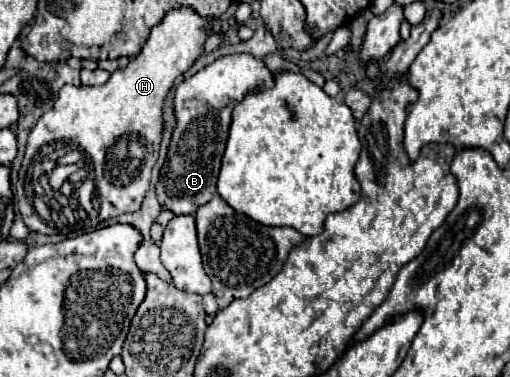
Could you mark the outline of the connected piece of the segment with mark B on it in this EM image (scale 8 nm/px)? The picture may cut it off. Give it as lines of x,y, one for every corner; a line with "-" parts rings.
241,52
217,58
215,62
211,62
197,74
185,78
177,86
177,126
167,152
167,162
163,164
157,182
157,198
163,208
169,208
177,216
193,214
199,206
207,204
215,196
221,158
227,144
227,132
231,126
231,112
247,94
251,94
253,90
261,90
263,80
271,80
271,84
275,84
273,74
265,66
263,58
255,58
253,54

